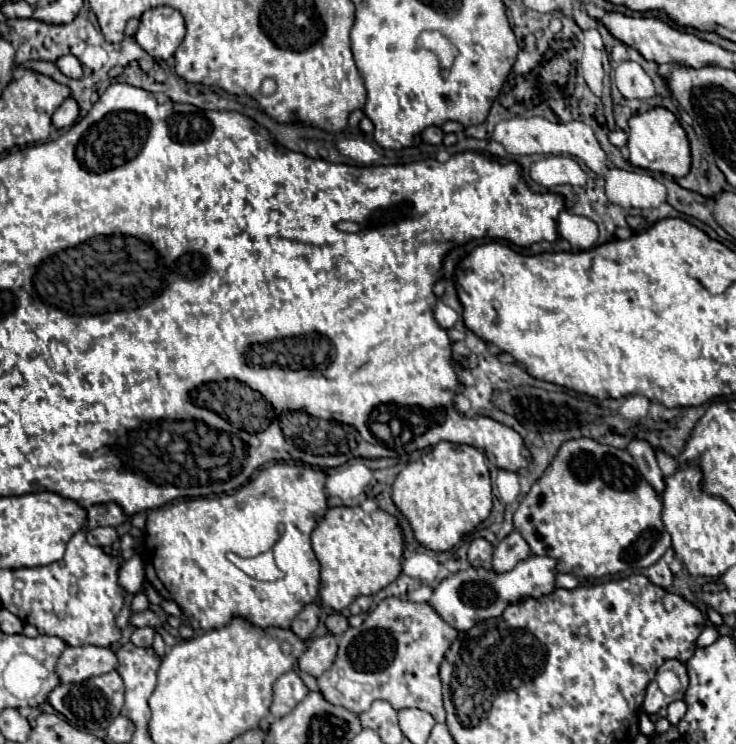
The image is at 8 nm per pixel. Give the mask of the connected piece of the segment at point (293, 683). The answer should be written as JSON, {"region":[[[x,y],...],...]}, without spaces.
{"region":[[[288,671],[274,683],[272,693],[274,695],[272,695],[270,713],[274,719],[280,719],[286,713],[290,713],[290,709],[294,709],[294,705],[298,705],[298,701],[302,701],[302,697],[306,697],[308,689],[294,671]]]}

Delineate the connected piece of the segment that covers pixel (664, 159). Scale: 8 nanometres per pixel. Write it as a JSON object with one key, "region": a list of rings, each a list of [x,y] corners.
{"region":[[[652,107],[644,113],[636,113],[628,119],[630,133],[628,133],[628,151],[630,163],[634,167],[650,169],[666,173],[674,179],[684,177],[690,171],[690,143],[686,137],[684,127],[678,123],[676,115],[666,107]]]}

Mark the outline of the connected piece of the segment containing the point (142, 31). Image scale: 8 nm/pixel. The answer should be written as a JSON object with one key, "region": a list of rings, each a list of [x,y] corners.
{"region":[[[154,7],[140,17],[136,43],[156,59],[170,59],[186,35],[184,17],[172,7]]]}

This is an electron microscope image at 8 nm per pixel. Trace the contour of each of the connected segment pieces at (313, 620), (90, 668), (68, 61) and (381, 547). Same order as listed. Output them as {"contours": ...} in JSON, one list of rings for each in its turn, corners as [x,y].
{"contours":[[[[310,603],[310,605],[306,605],[306,607],[296,615],[296,619],[292,621],[290,629],[296,633],[298,639],[306,641],[306,639],[310,639],[312,631],[316,629],[316,625],[318,625],[318,607]]],[[[68,647],[58,659],[58,673],[62,683],[78,683],[118,667],[118,657],[112,647]]],[[[74,55],[60,57],[60,59],[56,61],[56,65],[60,67],[60,71],[62,71],[66,77],[72,77],[72,79],[82,79],[82,63],[80,63]]],[[[330,507],[312,531],[312,549],[320,561],[320,601],[324,607],[334,611],[344,611],[356,597],[374,595],[386,585],[390,585],[400,573],[398,565],[402,563],[404,541],[398,529],[398,521],[382,509],[374,513],[364,513],[360,507]]]]}

